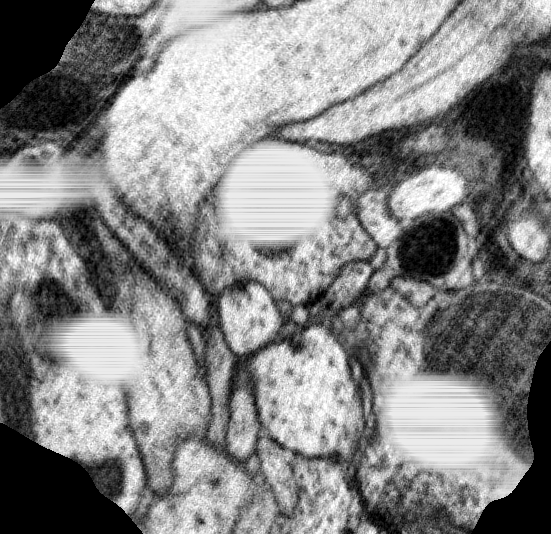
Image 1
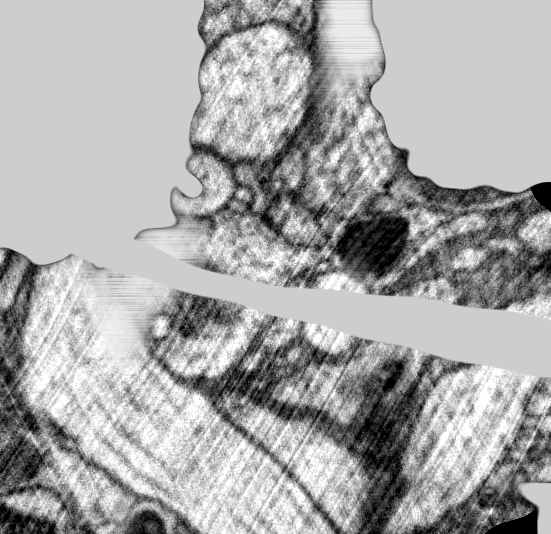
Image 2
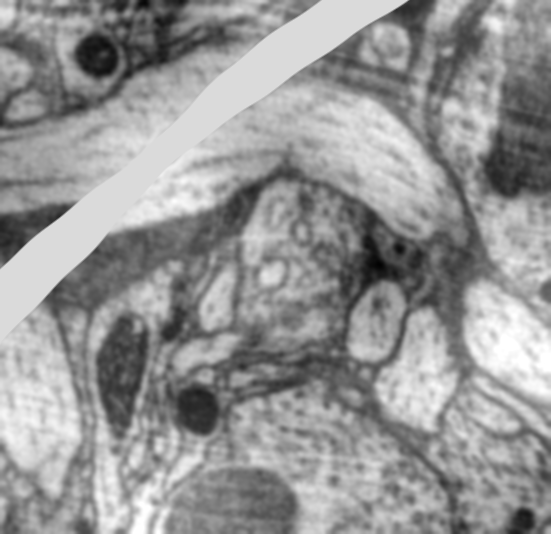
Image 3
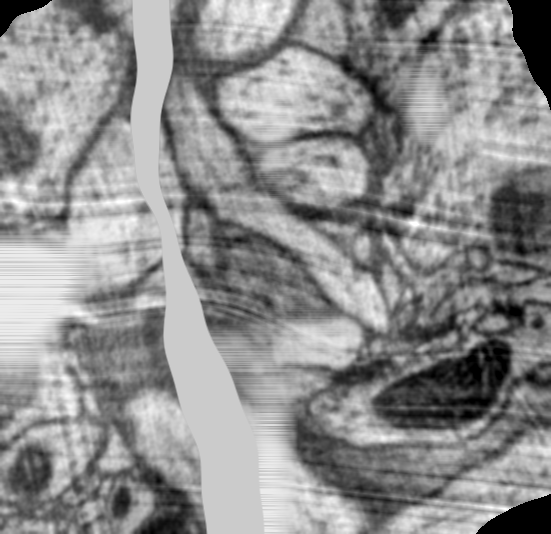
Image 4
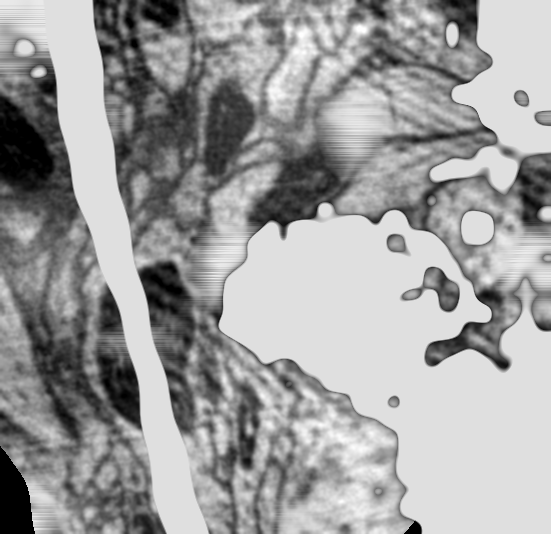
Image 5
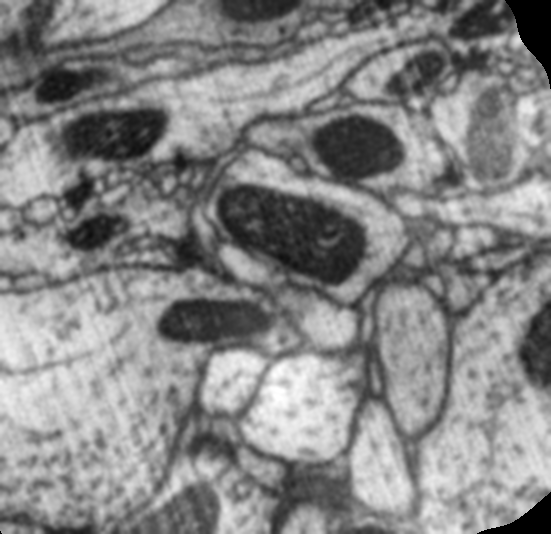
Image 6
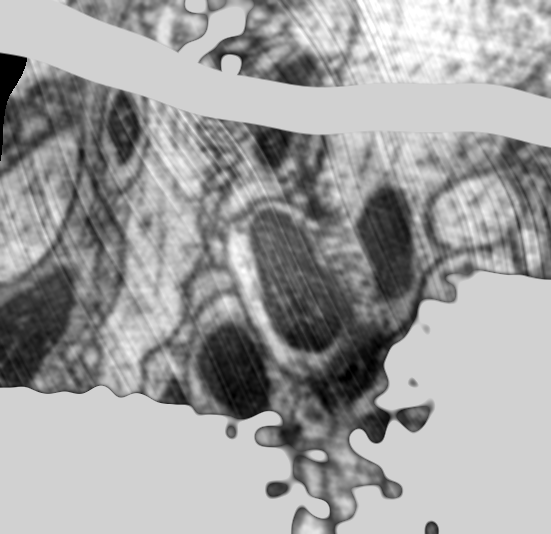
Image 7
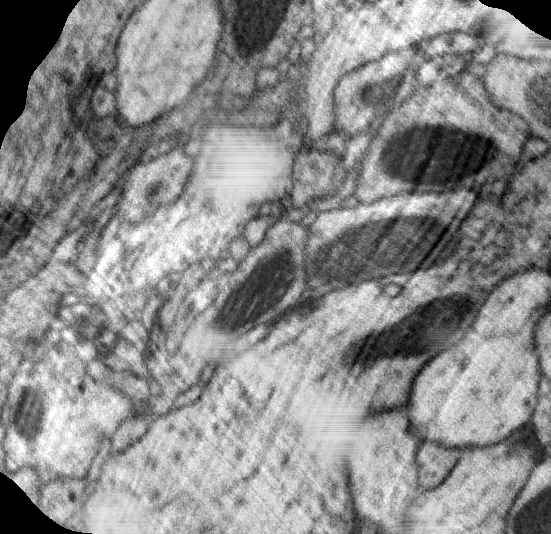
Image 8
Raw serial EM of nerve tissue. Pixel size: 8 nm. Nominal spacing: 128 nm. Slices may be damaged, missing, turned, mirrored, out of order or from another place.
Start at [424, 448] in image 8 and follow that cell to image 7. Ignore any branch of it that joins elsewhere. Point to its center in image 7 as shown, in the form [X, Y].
[532, 247]

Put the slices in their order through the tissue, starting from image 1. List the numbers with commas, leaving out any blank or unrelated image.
1, 2, 3, 4, 5, 6, 7, 8

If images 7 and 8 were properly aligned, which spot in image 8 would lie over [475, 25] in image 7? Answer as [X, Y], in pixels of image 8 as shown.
[270, 523]

